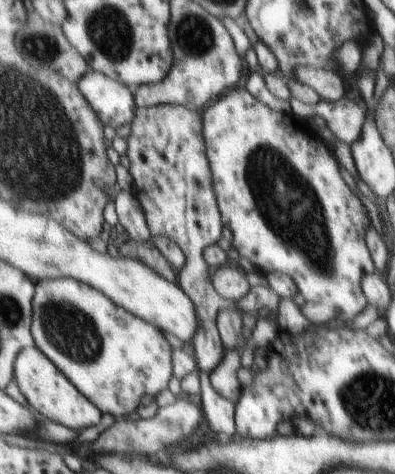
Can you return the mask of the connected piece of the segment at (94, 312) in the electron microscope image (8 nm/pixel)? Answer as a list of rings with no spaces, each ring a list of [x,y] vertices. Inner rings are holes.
[[[72,278],[44,279],[37,281],[37,302],[33,302],[33,326],[31,334],[35,346],[48,355],[51,362],[57,362],[105,414],[116,420],[121,416],[133,417],[135,408],[143,394],[156,396],[159,390],[167,388],[171,378],[171,346],[165,336],[152,323],[125,310],[114,303],[100,290]]]

